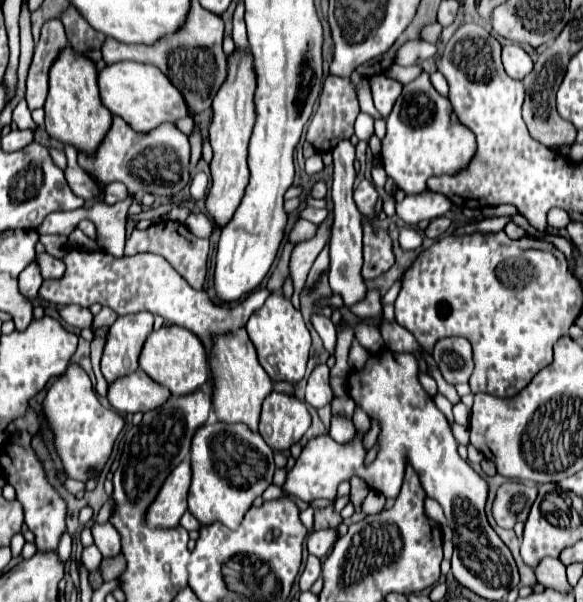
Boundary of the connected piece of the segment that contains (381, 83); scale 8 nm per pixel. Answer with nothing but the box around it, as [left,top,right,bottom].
[369,75,401,117]

